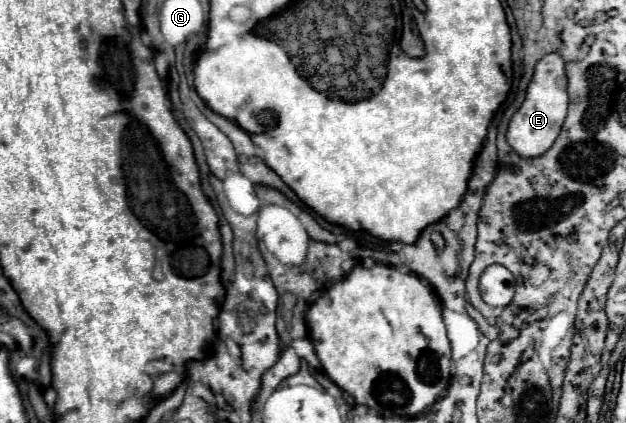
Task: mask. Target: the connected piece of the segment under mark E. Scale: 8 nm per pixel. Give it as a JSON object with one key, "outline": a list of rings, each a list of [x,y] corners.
{"outline":[[[548,53],[536,63],[534,75],[526,87],[524,103],[508,121],[508,131],[506,131],[508,145],[520,157],[538,157],[538,153],[546,153],[546,149],[550,149],[550,145],[560,133],[566,109],[568,109],[568,93],[566,93],[564,61],[558,53]]]}

